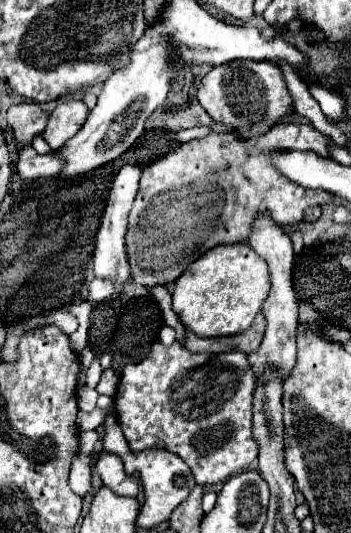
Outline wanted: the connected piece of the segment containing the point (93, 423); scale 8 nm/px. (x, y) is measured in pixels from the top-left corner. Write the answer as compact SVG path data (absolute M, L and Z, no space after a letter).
M113 404L107 408L107 410L101 410L101 408L95 408L93 412L81 412L79 410L79 428L81 430L95 430L101 422L105 422L107 416L115 414L115 408Z

